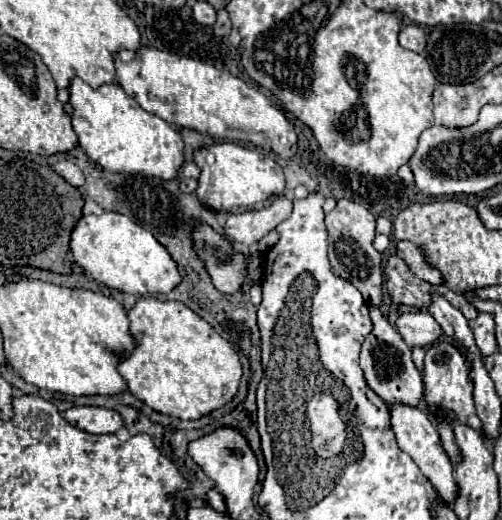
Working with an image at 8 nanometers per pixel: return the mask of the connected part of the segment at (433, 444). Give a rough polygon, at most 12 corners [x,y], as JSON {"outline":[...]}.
{"outline":[[390,406],[404,450],[446,504],[458,498],[452,462],[432,418]]}

